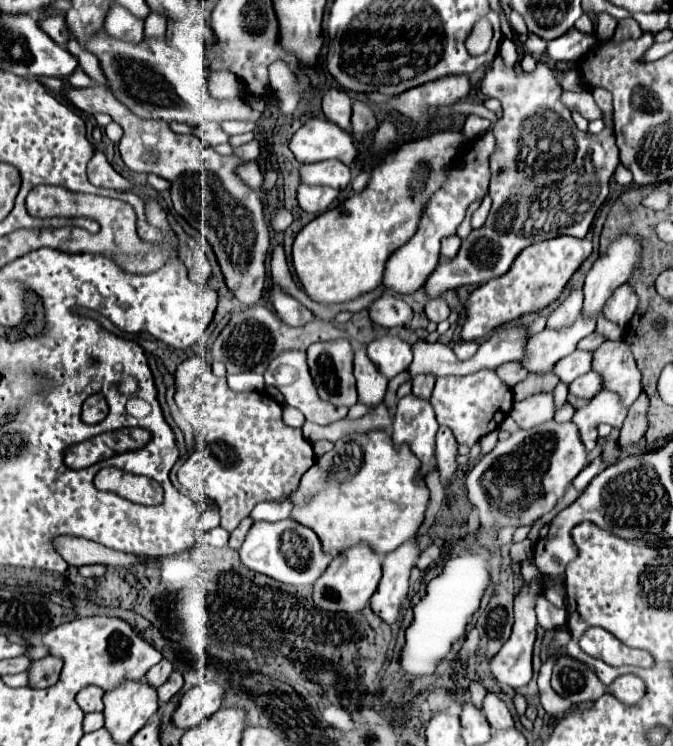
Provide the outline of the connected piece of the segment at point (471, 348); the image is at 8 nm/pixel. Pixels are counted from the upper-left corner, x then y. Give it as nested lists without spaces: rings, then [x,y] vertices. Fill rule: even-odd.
[[[461,341],[459,345],[453,347],[457,359],[469,359],[475,353],[475,349],[479,349],[479,343],[465,343],[465,341]]]

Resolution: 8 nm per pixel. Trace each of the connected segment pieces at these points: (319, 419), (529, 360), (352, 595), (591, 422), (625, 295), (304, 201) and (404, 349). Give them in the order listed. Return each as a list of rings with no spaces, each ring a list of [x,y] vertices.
[[[281,351],[281,355],[277,355],[277,359],[273,359],[273,363],[269,363],[269,367],[265,371],[265,385],[277,387],[285,397],[285,405],[299,409],[305,415],[305,419],[311,421],[311,423],[329,425],[333,421],[347,417],[347,411],[349,411],[347,407],[335,407],[333,403],[325,403],[317,395],[317,387],[315,387],[311,375],[309,375],[307,355],[303,351]]]
[[[581,315],[577,317],[577,321],[571,327],[565,327],[559,331],[545,329],[545,331],[529,337],[529,341],[525,345],[525,359],[521,359],[519,363],[529,373],[543,375],[543,373],[551,371],[551,367],[555,367],[555,363],[559,359],[573,353],[575,345],[579,343],[581,337],[587,337],[593,331],[595,331],[595,319],[581,319]]]
[[[355,545],[351,549],[347,549],[345,553],[337,555],[329,567],[325,569],[325,573],[321,575],[321,579],[317,579],[317,583],[313,585],[313,603],[323,609],[323,611],[343,611],[343,613],[357,613],[361,611],[371,595],[375,593],[379,579],[381,579],[381,557],[377,553],[373,553],[367,545]]]
[[[599,391],[589,405],[581,407],[573,415],[573,423],[579,429],[581,441],[585,443],[585,449],[591,451],[597,443],[597,425],[605,423],[619,429],[627,417],[627,409],[619,403],[617,395],[611,391]]]
[[[621,285],[611,295],[611,299],[607,301],[607,305],[603,309],[603,315],[605,315],[605,319],[617,323],[620,327],[625,327],[637,310],[637,305],[638,296],[633,291],[633,287],[631,285]]]
[[[299,185],[299,189],[297,189],[299,207],[303,211],[315,213],[315,215],[327,211],[327,207],[335,201],[337,195],[339,195],[337,189],[321,187],[321,185]]]
[[[385,335],[381,339],[375,339],[367,345],[367,355],[373,361],[373,365],[385,375],[387,379],[393,379],[401,371],[405,371],[411,365],[411,345],[401,341],[399,337]]]

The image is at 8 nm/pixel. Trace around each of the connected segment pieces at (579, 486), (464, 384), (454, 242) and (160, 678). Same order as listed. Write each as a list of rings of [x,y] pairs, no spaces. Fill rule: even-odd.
[[[597,457],[593,463],[589,463],[579,475],[577,475],[577,479],[573,479],[573,487],[577,489],[577,493],[581,495],[583,493],[583,489],[589,485],[589,481],[595,477],[595,475],[599,475],[599,471],[601,469],[605,469],[605,465],[603,465],[603,461],[601,461],[601,457]]]
[[[483,369],[465,377],[453,377],[453,375],[437,377],[429,401],[433,405],[437,423],[447,425],[453,431],[457,443],[473,447],[483,435],[491,433],[501,423],[501,419],[511,411],[513,391],[497,377],[495,371]]]
[[[457,235],[445,237],[445,239],[443,239],[443,243],[441,243],[441,255],[445,255],[445,257],[453,259],[453,257],[457,255],[459,247],[461,247],[461,239],[459,239]]]
[[[161,659],[155,667],[151,667],[149,671],[147,671],[147,675],[145,675],[145,679],[147,679],[147,683],[151,685],[151,687],[159,687],[159,685],[163,685],[165,683],[165,679],[171,675],[171,671],[173,671],[173,665],[171,665],[171,661],[167,661],[167,659]]]

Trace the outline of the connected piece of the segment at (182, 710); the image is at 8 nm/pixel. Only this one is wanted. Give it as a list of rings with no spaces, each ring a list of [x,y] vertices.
[[[201,681],[181,697],[171,717],[173,725],[181,729],[195,727],[197,723],[209,719],[209,715],[213,715],[221,707],[221,701],[223,701],[223,687],[219,687],[213,681]]]

